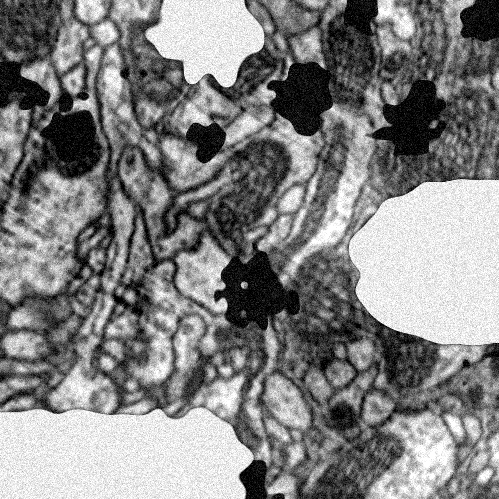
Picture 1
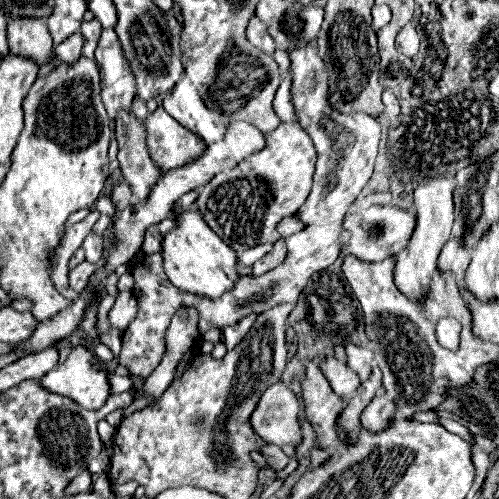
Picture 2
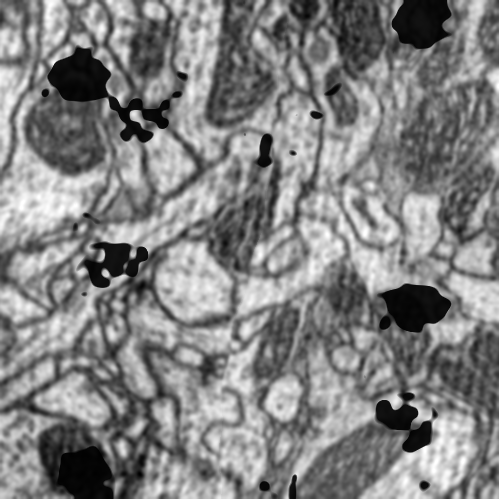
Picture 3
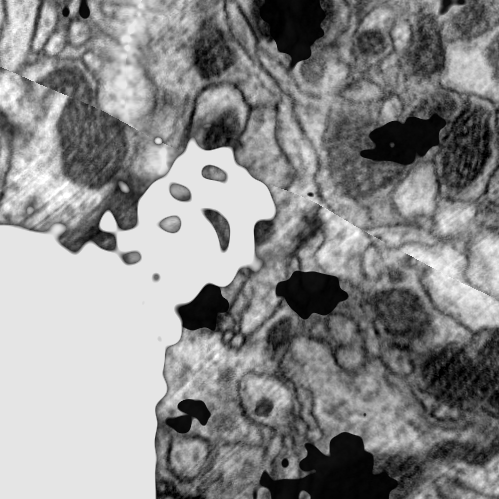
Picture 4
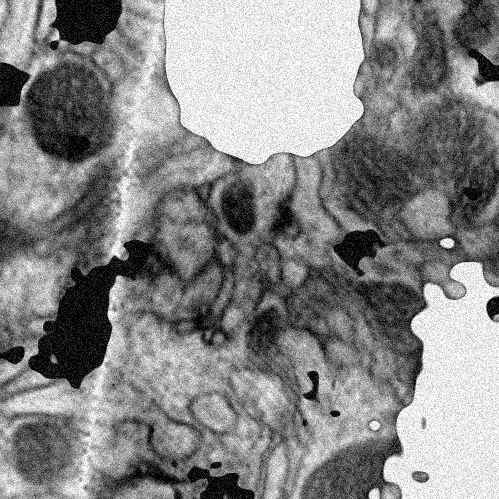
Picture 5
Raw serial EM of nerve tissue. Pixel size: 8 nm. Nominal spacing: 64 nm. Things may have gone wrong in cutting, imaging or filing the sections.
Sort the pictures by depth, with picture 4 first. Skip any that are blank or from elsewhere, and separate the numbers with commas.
4, 5, 3, 2, 1

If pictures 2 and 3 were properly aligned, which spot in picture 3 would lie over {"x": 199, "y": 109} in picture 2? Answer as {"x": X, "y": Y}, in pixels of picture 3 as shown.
{"x": 204, "y": 125}

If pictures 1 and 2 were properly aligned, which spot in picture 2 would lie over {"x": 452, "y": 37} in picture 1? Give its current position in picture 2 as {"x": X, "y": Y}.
{"x": 453, "y": 54}

